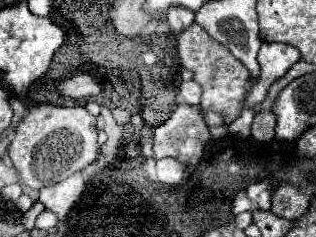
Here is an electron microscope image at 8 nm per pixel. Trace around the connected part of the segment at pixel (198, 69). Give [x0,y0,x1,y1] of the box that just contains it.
[174,23,248,121]

